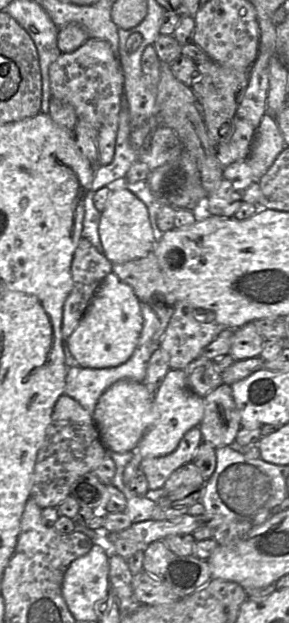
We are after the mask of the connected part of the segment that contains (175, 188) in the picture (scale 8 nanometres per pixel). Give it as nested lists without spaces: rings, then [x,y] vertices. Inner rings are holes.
[[[167,162],[152,170],[146,180],[151,191],[174,209],[193,210],[199,201],[207,197],[200,172],[184,175],[178,169],[178,162]]]

